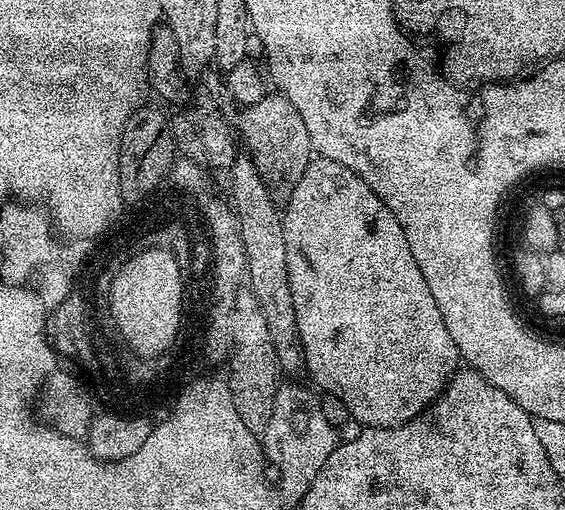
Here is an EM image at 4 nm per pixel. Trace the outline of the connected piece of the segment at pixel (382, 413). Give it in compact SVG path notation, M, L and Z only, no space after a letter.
M317 156L306 167L302 179L294 187L294 191L282 209L284 219L284 238L286 239L286 267L290 275L290 291L294 295L294 315L298 319L298 335L304 348L304 364L309 373L321 386L321 390L338 395L342 403L346 403L350 417L358 420L361 426L370 429L393 429L396 425L414 419L418 414L439 397L448 385L452 374L457 372L458 354L454 339L450 339L450 331L446 331L446 323L442 323L442 311L438 311L438 303L430 295L430 287L426 287L426 279L422 279L422 271L418 271L418 263L414 263L414 255L410 251L410 243L406 243L406 235L398 223L398 219L350 171L350 167L342 167L342 163L334 163L334 159Z

